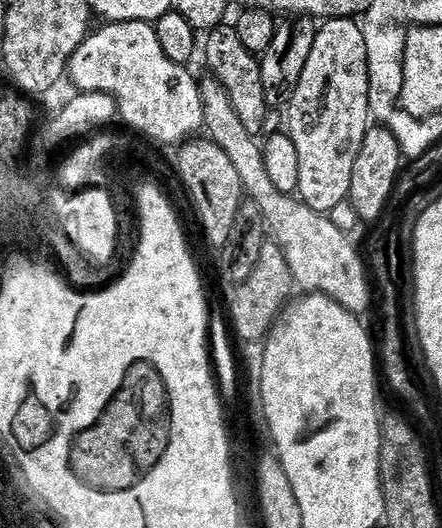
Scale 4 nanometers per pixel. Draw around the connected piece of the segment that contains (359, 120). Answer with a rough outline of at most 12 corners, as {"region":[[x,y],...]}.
{"region":[[356,19],[318,27],[287,113],[296,195],[333,214],[371,127]]}

